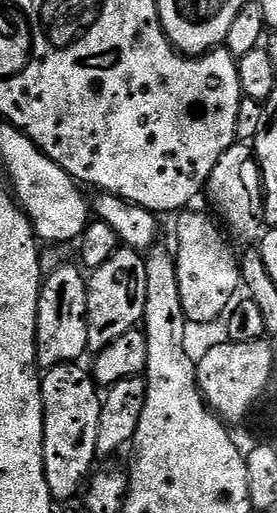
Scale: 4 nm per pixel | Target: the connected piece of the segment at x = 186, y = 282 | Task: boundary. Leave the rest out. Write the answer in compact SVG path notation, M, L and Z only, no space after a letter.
M185 214L178 222L176 249L180 304L189 321L216 322L231 309L234 293L242 286L240 258L234 255L235 247L221 225L218 227L206 214Z

